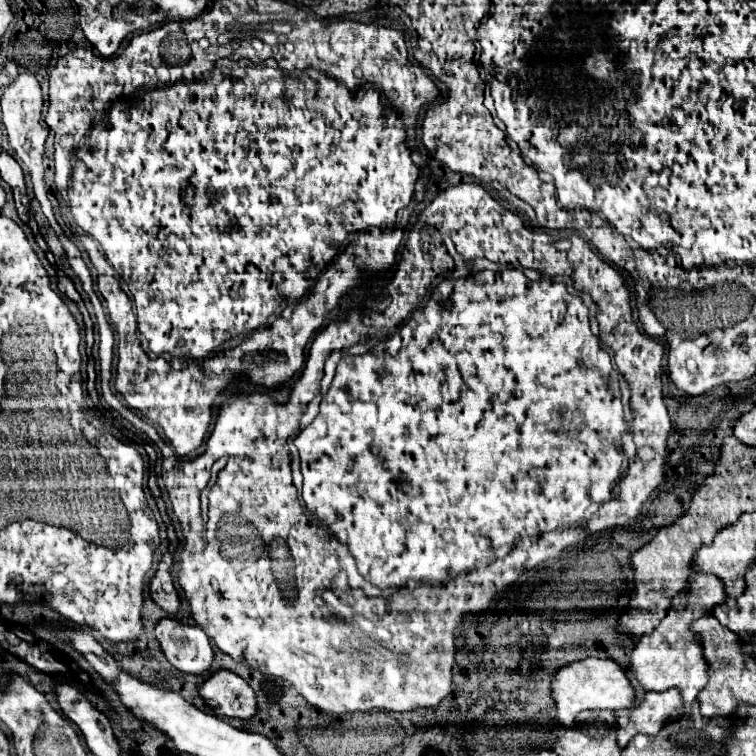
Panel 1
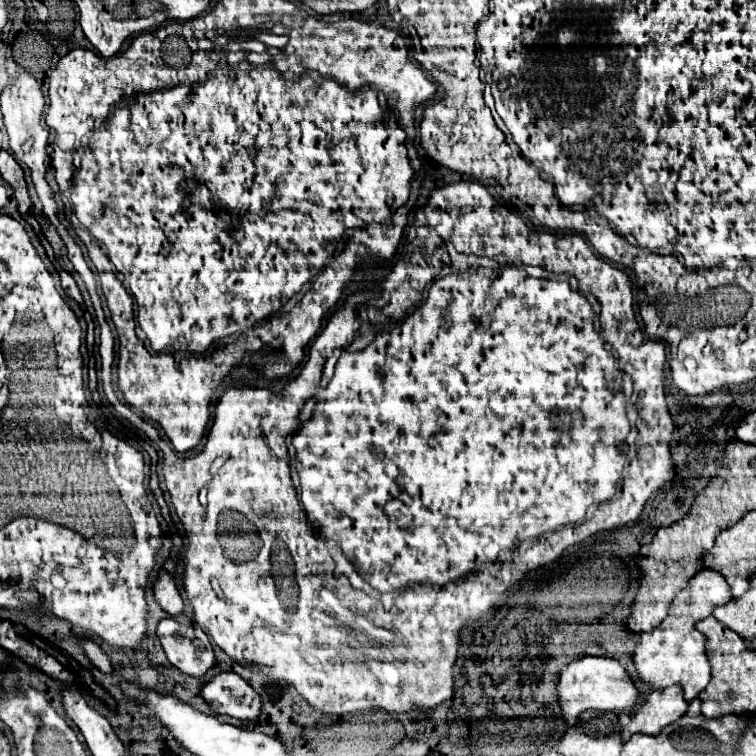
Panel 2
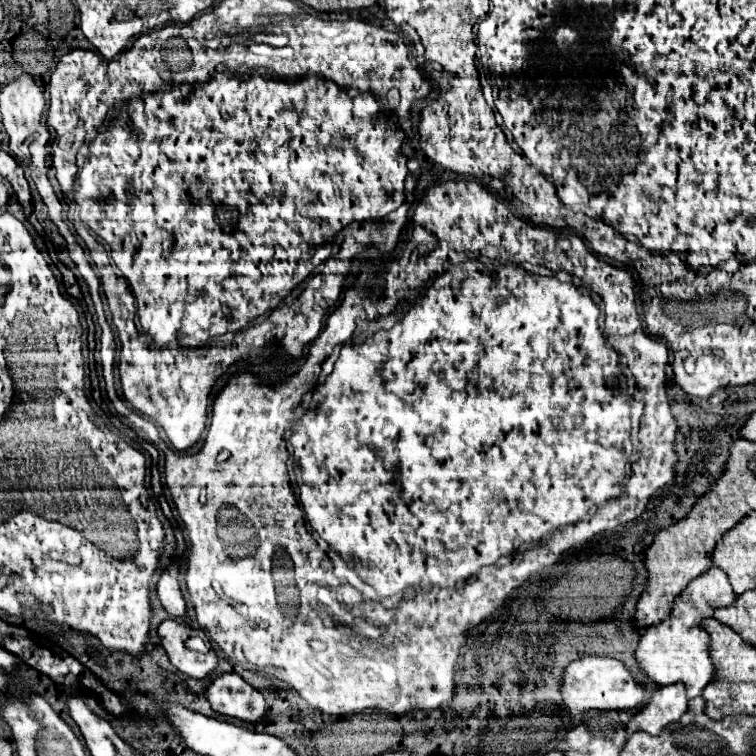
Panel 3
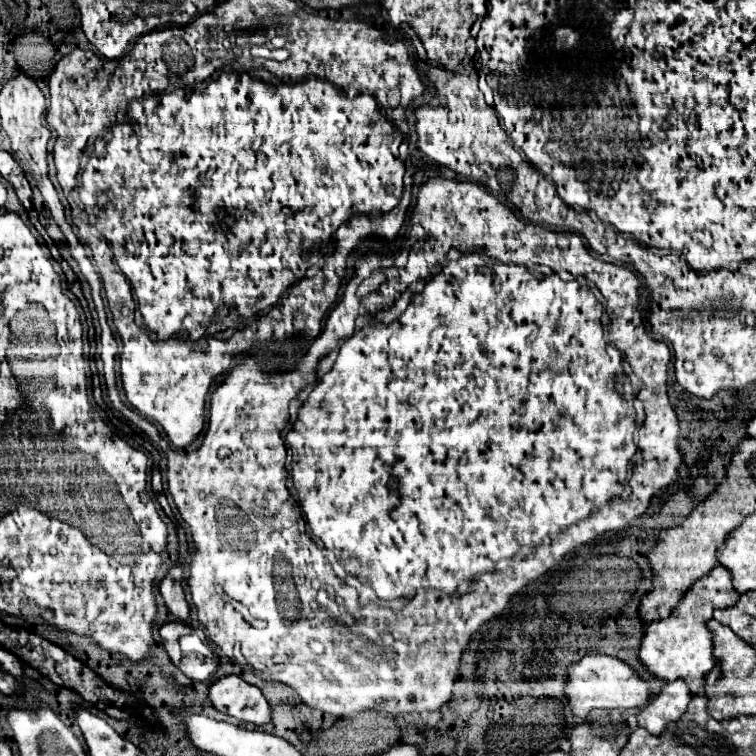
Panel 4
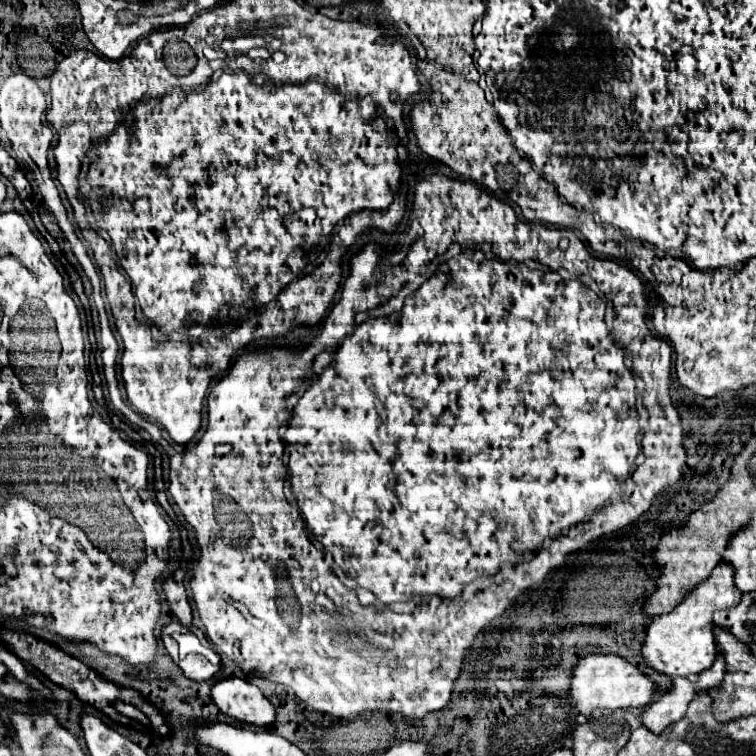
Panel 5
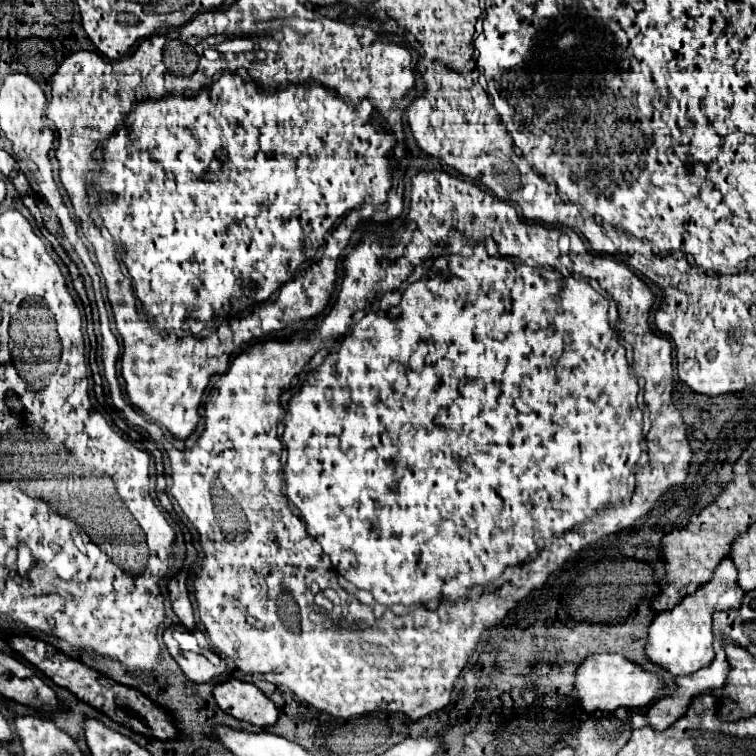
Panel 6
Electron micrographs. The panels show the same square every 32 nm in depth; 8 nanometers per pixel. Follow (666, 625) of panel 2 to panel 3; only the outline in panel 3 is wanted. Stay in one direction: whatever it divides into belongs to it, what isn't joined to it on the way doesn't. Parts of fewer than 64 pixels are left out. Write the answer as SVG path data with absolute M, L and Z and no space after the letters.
M710 568L704 574L700 574L684 594L680 594L672 606L672 612L666 620L660 624L648 628L642 632L638 648L636 648L636 662L642 674L656 686L668 686L682 682L686 686L688 698L700 696L704 686L712 678L712 662L708 654L708 634L698 626L700 620L712 616L714 608L728 606L736 600L736 594L732 592L732 586L728 584L728 576L720 572L720 568Z

